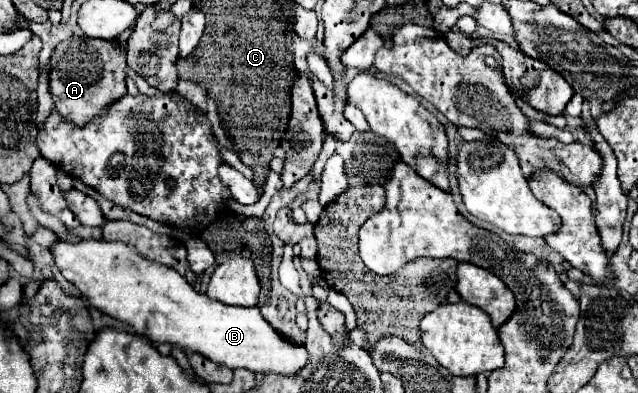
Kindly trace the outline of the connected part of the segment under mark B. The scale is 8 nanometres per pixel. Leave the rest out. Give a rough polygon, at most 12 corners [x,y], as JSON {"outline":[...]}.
{"outline":[[62,241],[62,275],[150,343],[230,369],[308,365],[230,307],[120,241]]}

